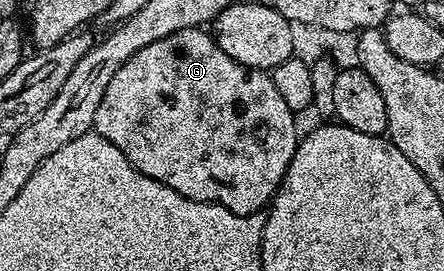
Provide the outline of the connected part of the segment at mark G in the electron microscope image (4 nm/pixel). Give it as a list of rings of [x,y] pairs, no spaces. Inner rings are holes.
[[[188,28],[143,46],[107,82],[92,131],[119,146],[143,174],[192,200],[218,204],[240,216],[261,212],[272,201],[297,149],[298,117],[283,102],[268,71],[248,68],[223,54],[208,31]]]

